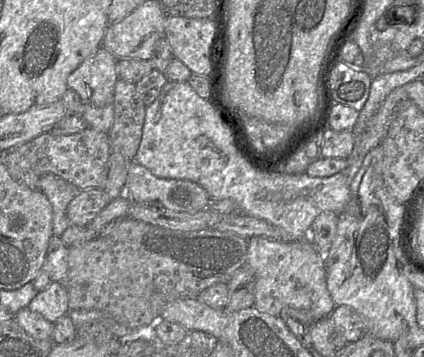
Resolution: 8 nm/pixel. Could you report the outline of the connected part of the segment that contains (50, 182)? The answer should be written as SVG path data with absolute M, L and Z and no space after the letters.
M46 173L38 176L37 189L48 199L53 210L52 232L61 236L72 223L67 217L67 206L79 191L65 179Z

